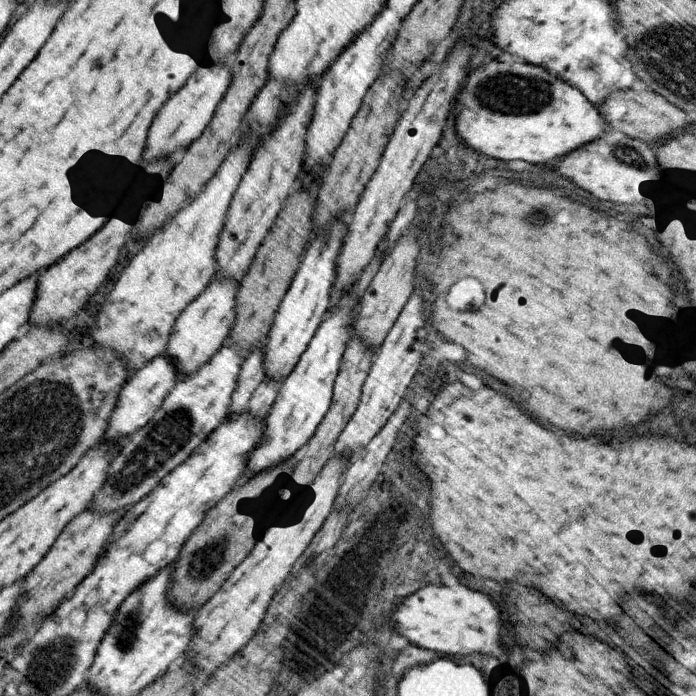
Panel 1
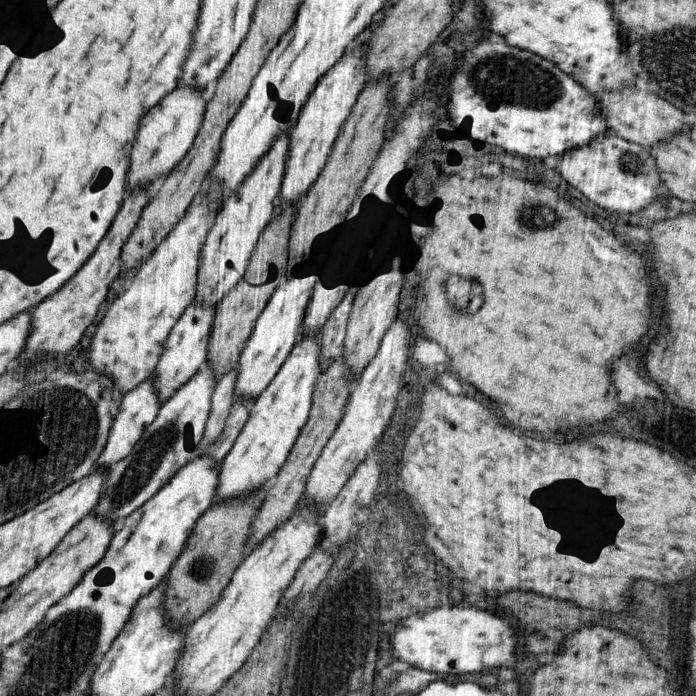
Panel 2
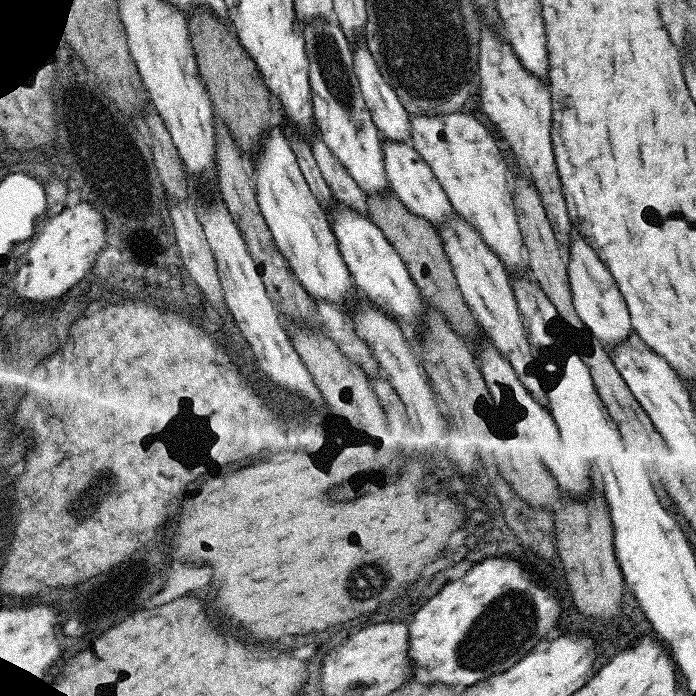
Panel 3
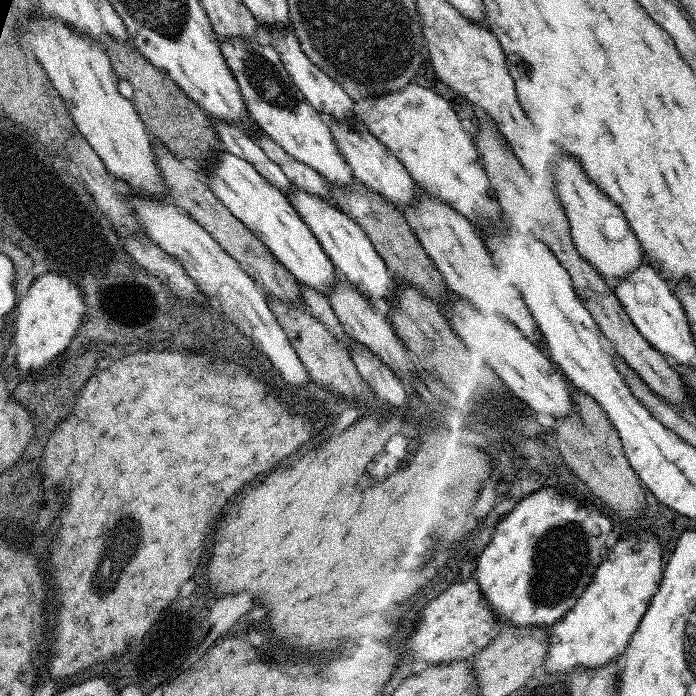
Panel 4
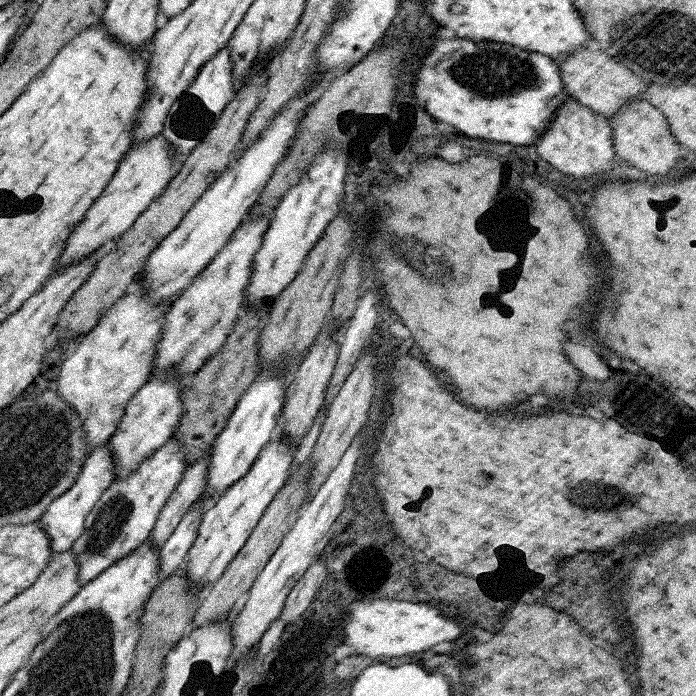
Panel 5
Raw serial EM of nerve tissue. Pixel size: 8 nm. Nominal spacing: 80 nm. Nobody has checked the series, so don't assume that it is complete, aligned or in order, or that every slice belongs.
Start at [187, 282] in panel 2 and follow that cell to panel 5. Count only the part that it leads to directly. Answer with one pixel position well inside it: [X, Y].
[97, 383]

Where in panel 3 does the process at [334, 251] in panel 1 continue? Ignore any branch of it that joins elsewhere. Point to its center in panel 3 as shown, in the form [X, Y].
[375, 272]

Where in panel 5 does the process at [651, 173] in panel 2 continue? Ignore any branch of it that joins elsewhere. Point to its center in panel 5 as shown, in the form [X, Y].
[578, 142]

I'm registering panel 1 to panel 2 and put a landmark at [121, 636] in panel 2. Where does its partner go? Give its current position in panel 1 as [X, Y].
[110, 647]

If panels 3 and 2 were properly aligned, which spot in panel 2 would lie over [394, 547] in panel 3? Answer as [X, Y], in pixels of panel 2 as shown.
[488, 211]

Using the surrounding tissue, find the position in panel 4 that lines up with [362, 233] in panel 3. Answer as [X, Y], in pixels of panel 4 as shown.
[354, 244]

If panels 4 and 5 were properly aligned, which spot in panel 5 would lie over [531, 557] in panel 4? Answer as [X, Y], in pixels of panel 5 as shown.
[505, 102]

